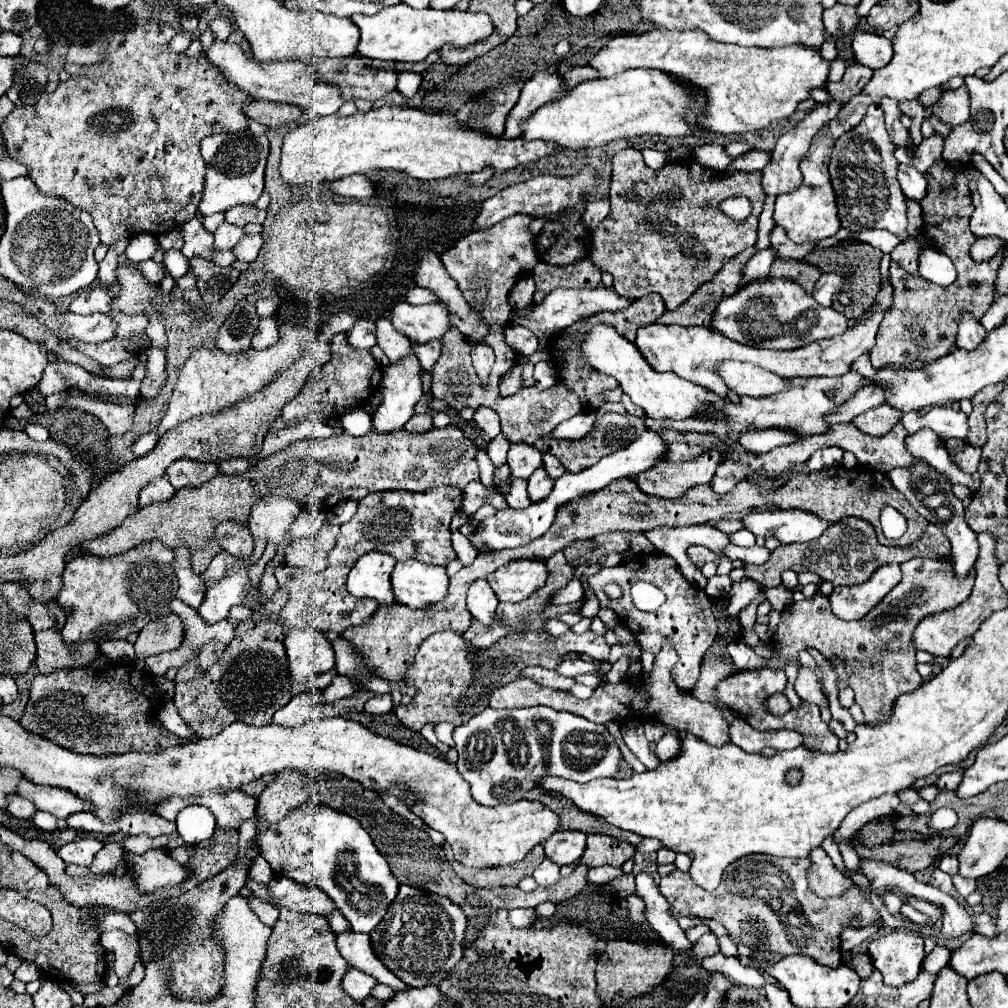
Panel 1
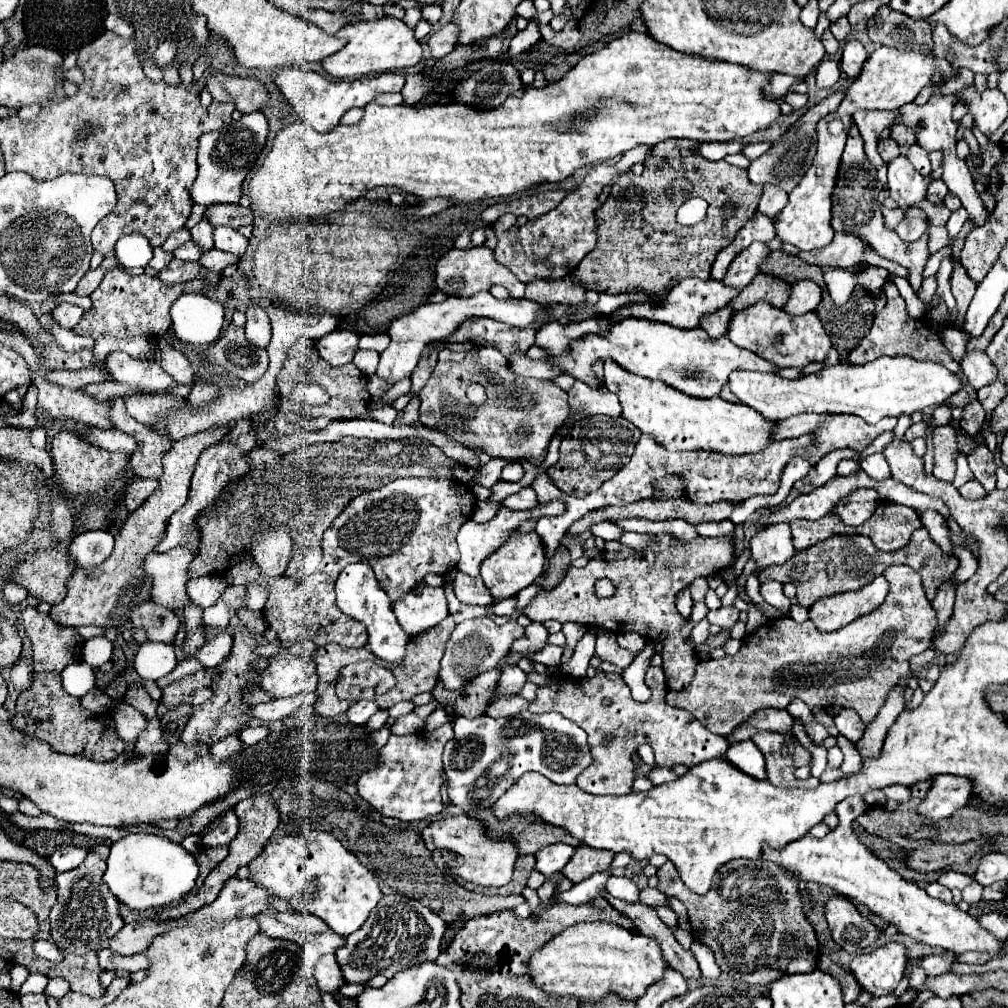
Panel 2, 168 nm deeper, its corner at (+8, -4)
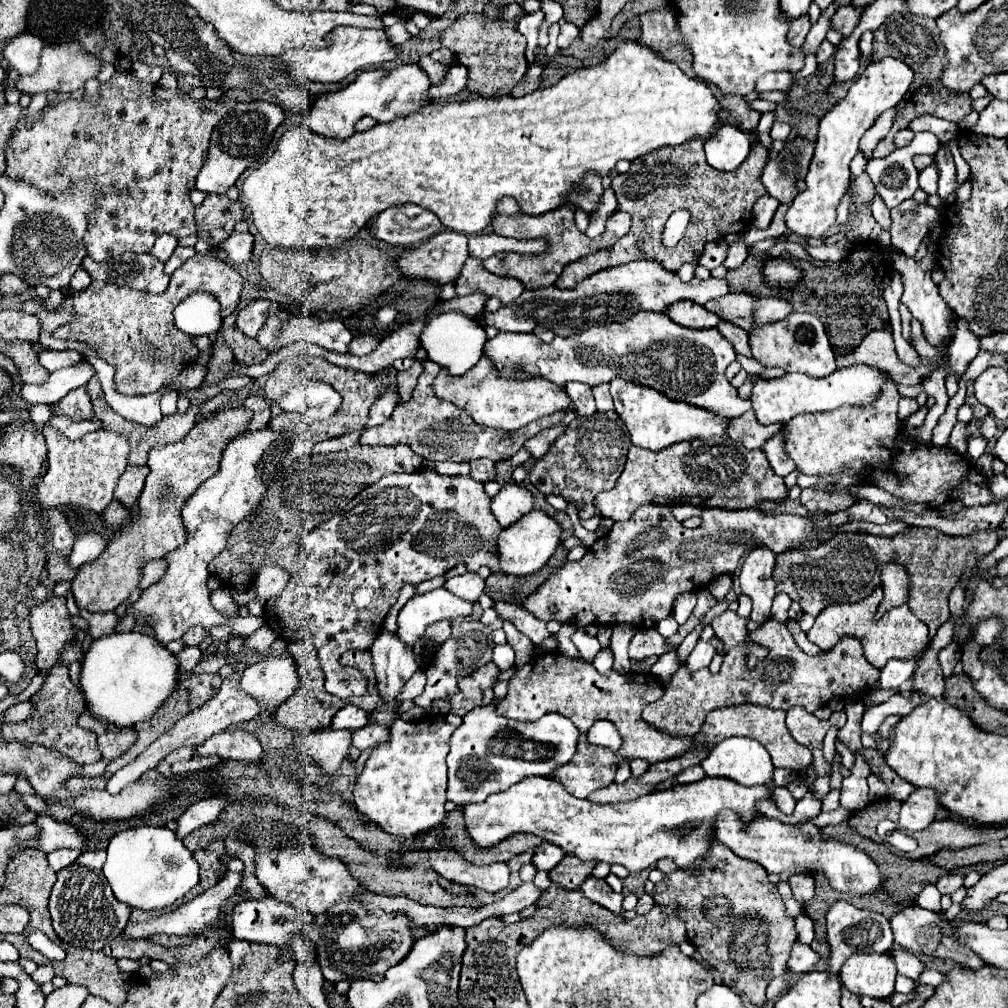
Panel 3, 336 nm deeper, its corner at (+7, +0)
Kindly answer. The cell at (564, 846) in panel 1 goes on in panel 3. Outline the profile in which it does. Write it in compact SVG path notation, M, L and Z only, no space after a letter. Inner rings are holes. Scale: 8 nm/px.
M539 844L533 856L533 864L537 870L553 870L563 860L563 850L555 848L555 844Z

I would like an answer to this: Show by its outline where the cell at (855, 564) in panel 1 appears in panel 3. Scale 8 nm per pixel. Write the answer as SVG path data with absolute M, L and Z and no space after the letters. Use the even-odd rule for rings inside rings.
M907 528L893 538L879 538L863 532L845 532L815 550L783 552L777 556L773 580L777 592L789 594L791 600L799 602L803 612L817 616L825 606L835 602L857 602L867 598L873 588L881 584L879 572L887 562L903 564L913 576L909 608L911 612L929 626L929 636L935 636L937 628L949 618L949 592L957 584L961 572L975 568L981 556L989 554L999 542L995 530L975 532L969 536L947 536L933 528Z

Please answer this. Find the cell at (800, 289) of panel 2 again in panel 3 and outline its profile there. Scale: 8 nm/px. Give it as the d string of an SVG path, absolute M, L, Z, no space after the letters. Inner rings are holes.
M779 296L761 298L761 300L757 300L755 310L753 310L755 326L775 322L775 320L783 320L791 312L793 312L793 304L789 300L785 300L785 298L779 298Z

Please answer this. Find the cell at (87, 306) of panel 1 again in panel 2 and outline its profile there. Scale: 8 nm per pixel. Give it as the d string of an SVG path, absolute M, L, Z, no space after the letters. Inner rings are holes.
M64 302L64 304L58 304L52 314L54 314L54 320L56 320L62 328L72 330L72 328L80 322L84 310L78 308L78 306L74 306L74 304L66 304L66 302Z

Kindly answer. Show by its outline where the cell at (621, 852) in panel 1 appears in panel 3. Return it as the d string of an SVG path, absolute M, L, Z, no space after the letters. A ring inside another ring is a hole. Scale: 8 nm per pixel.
M565 856L561 860L561 864L557 864L549 876L553 882L561 884L567 890L577 890L579 884L583 884L585 878L591 876L595 864L583 864L583 860L579 860L577 856Z

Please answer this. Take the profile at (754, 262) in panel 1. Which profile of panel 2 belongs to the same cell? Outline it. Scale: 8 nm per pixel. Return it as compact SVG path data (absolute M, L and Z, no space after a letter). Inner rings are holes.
M690 278L690 280L682 280L678 286L674 286L670 290L670 294L658 304L630 304L628 308L620 306L612 314L616 314L618 318L636 316L636 318L648 318L648 320L656 320L656 322L668 322L668 324L678 326L678 328L696 328L704 316L724 308L734 296L738 296L738 290L724 288L720 280L696 280L696 278Z

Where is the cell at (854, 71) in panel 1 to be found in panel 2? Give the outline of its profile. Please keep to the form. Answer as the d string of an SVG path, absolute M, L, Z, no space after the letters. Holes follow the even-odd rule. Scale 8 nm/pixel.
M836 90L834 94L824 98L820 104L810 108L796 124L792 124L790 130L778 140L778 144L774 144L766 154L762 154L758 160L754 160L750 164L750 168L748 168L750 182L752 184L760 184L760 186L776 184L784 192L790 194L798 186L798 182L802 180L806 170L810 168L810 162L812 162L812 158L816 154L816 124L818 124L818 120L824 118L826 114L832 114L838 108L838 104L842 102L842 98L844 98L844 92Z

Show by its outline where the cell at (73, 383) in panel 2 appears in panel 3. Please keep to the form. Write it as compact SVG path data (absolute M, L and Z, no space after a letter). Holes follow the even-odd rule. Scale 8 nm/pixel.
M43 350L39 354L39 362L47 372L55 372L67 366L77 366L79 362L83 362L83 356L75 350Z

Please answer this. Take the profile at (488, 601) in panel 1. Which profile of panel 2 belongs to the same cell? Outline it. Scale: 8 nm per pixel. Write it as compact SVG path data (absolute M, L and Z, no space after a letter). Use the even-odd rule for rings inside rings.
M456 572L452 588L454 588L456 598L460 602L466 602L466 604L472 604L472 606L488 606L488 604L494 602L494 598L490 596L486 584L480 578L472 578L468 574Z

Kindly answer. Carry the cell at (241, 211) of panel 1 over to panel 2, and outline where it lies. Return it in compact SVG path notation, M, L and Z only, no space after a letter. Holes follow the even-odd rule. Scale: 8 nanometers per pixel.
M212 204L206 208L204 218L212 226L230 226L240 228L244 224L252 224L252 210L240 204Z

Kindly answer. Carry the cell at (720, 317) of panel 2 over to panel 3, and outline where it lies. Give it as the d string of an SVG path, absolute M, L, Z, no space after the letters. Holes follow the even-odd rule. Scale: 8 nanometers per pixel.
M719 320L717 330L735 346L735 350L737 350L739 354L751 356L749 342L747 342L747 332L745 332L745 330L741 330L741 328L735 326L735 324L727 324L727 320Z

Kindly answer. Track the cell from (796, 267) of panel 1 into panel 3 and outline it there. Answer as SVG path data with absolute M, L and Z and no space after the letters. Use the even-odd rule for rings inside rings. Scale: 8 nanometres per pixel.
M729 292L723 298L709 300L705 304L707 310L715 312L719 318L733 322L735 326L743 328L745 332L751 330L753 326L753 306L759 296L751 296L751 292Z

